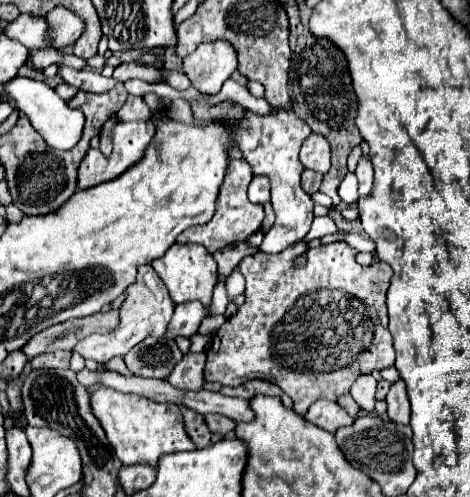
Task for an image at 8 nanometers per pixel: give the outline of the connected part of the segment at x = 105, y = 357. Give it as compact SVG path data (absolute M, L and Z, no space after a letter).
M140 265L138 279L130 285L130 289L126 293L128 293L128 297L126 297L124 305L120 307L118 329L114 329L106 335L90 335L90 337L82 339L72 351L80 353L84 359L94 359L96 363L106 363L116 355L126 355L134 345L144 341L148 335L162 337L166 333L168 321L172 319L172 313L174 313L174 303L168 295L164 281L160 281L160 277L152 269L152 265Z

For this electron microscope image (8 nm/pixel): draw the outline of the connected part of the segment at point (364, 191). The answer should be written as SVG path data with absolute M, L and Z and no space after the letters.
M368 157L360 159L358 169L356 169L356 177L358 177L358 183L360 183L358 193L360 193L360 197L366 197L372 189L372 163L370 163Z

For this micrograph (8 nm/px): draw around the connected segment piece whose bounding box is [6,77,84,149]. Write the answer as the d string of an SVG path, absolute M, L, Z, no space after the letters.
M16 77L10 83L6 83L6 93L14 99L18 111L22 111L32 127L42 135L42 139L52 147L52 149L72 149L82 135L84 127L84 113L78 109L70 109L66 101L62 101L56 91L46 85L44 81L34 81L28 77Z

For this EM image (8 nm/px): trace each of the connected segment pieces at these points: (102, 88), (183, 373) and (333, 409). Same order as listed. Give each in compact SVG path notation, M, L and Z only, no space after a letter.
M60 67L58 75L74 85L76 89L92 93L106 93L116 85L116 81L112 77L104 77L98 71L92 69L72 69L72 67Z
M186 353L182 361L172 369L168 381L178 387L178 389L192 389L198 391L202 389L204 383L204 363L206 363L206 353Z
M316 401L308 409L304 419L322 427L322 429L326 429L326 431L330 431L330 433L334 433L340 427L346 427L346 425L354 423L354 419L334 401Z

